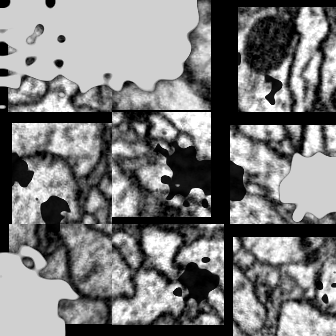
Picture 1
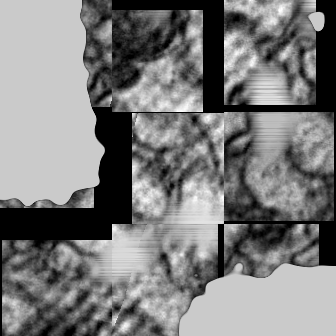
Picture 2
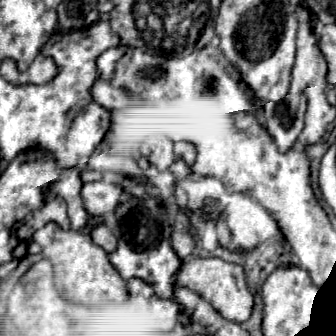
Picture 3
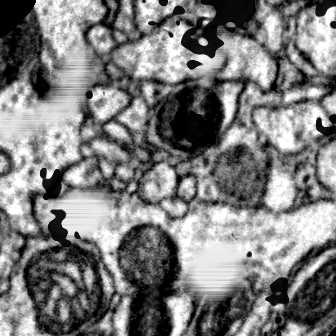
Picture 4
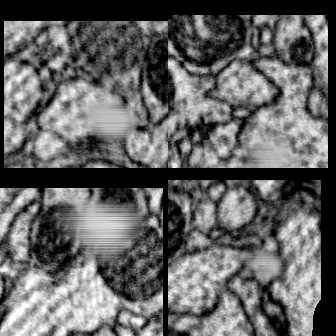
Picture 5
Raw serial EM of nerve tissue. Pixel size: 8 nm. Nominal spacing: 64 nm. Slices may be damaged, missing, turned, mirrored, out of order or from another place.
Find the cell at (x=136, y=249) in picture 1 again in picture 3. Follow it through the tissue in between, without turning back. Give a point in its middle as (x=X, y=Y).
(x=101, y=235)

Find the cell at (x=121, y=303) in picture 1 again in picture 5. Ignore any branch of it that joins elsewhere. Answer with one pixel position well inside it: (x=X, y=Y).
(x=155, y=150)

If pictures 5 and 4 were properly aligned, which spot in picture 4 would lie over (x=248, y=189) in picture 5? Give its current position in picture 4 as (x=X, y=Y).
(x=85, y=114)

